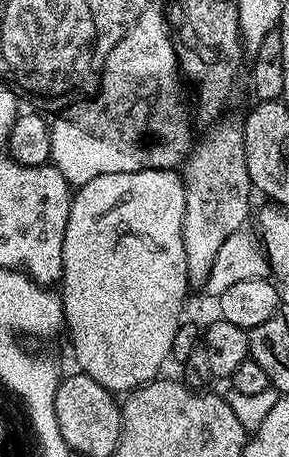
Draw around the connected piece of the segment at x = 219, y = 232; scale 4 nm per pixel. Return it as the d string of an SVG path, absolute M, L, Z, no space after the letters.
M219 121L206 128L207 136L192 146L181 167L185 195L183 217L183 248L187 266L187 282L192 288L202 288L207 282L209 269L217 258L221 241L234 231L244 230L247 218L252 218L251 195L253 188L249 169L245 165L245 141L238 122Z

